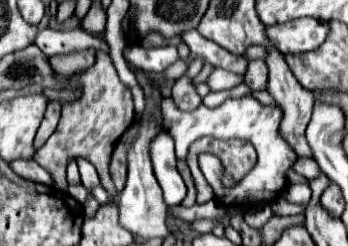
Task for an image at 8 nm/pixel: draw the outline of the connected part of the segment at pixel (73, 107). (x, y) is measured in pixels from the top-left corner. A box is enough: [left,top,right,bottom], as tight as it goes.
[33,50,135,200]

